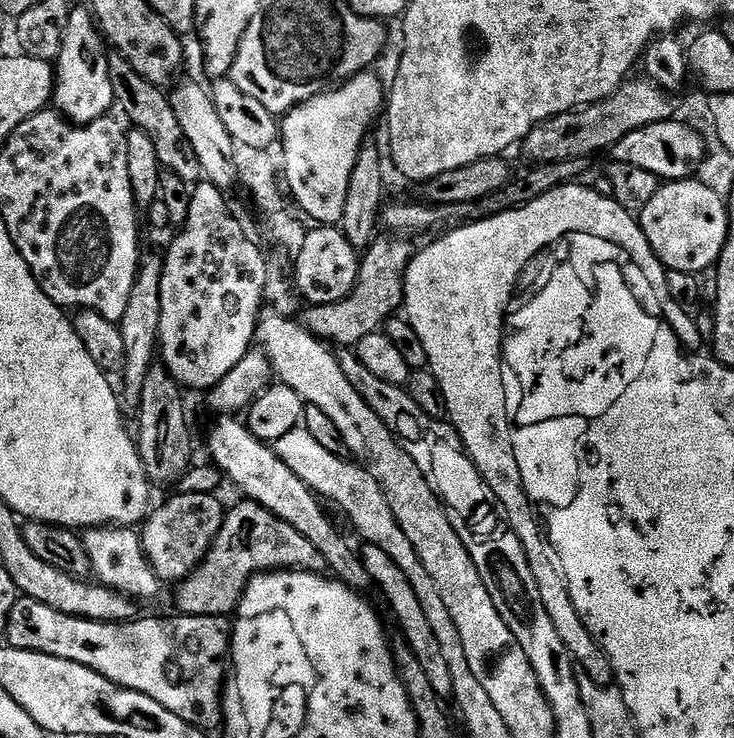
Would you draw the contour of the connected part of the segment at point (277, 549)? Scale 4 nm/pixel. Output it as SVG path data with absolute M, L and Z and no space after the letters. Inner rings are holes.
M245 499L243 503L240 516L232 511L227 513L212 549L200 563L199 568L208 568L208 588L216 588L216 592L236 592L236 597L243 600L251 581L262 572L307 570L320 574L325 571L323 554L316 556L319 551L312 552L314 543L300 534L293 524L254 500Z

